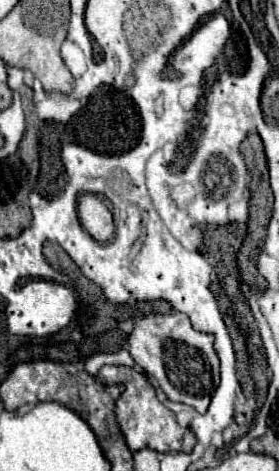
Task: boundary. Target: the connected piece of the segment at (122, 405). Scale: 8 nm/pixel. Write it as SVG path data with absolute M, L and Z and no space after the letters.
M106 365L98 373L98 381L102 385L112 385L112 383L124 385L120 399L116 401L116 419L118 419L120 431L126 439L126 445L132 453L140 451L140 449L154 449L154 451L160 451L160 453L168 453L168 451L190 453L194 449L194 445L196 445L194 433L176 423L174 413L158 401L156 391L150 385L150 381L146 379L146 375L142 375L142 373L138 373L130 367Z

